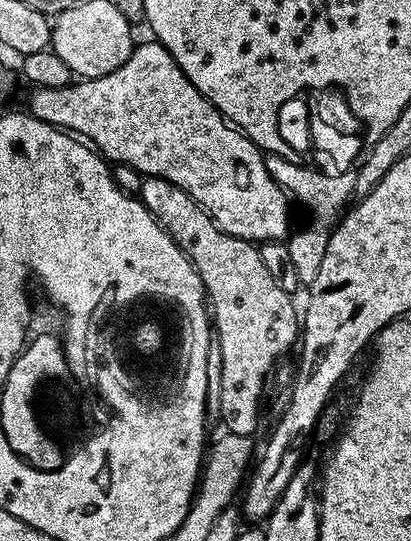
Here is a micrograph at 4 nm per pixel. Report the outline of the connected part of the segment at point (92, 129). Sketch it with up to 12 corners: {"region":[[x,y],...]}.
{"region":[[161,43],[36,87],[27,114],[178,185],[226,234],[287,240],[260,148]]}

